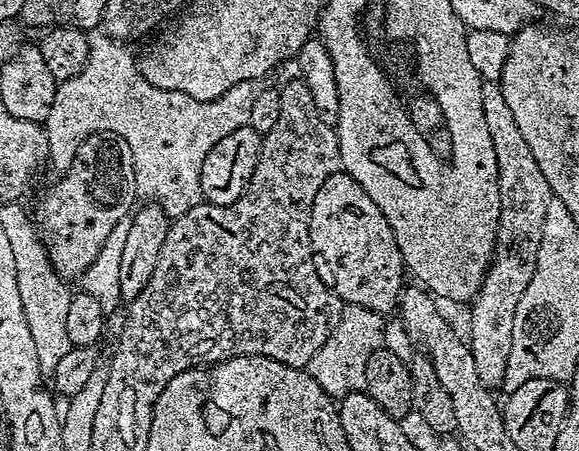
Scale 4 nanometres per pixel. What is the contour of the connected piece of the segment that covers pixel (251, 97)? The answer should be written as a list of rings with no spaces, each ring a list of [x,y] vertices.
[[[94,31],[89,34],[88,63],[84,71],[59,84],[52,111],[48,113],[48,119],[44,123],[50,152],[48,165],[58,175],[64,175],[68,167],[72,167],[72,159],[76,159],[80,143],[95,135],[119,137],[124,139],[124,143],[128,143],[128,151],[132,151],[137,196],[147,197],[150,200],[147,202],[162,209],[167,218],[180,217],[192,211],[192,207],[203,204],[200,171],[204,167],[204,159],[208,159],[208,151],[212,151],[212,147],[216,147],[216,143],[220,143],[226,135],[232,135],[240,127],[249,125],[252,106],[256,103],[256,95],[260,89],[255,82],[245,81],[214,101],[193,101],[182,93],[168,93],[152,87],[140,72],[136,57],[134,61],[133,55],[126,48],[125,44],[107,37],[105,32]]]

